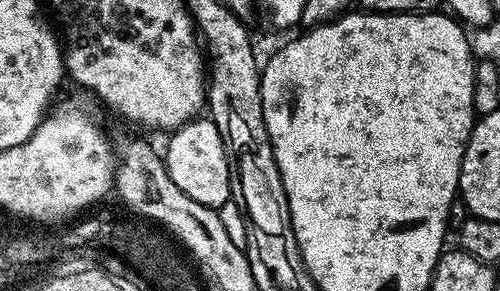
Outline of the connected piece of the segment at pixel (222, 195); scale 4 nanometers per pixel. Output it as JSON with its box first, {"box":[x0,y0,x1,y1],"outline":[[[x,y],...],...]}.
{"box":[163,118,232,209],"outline":[[[211,118],[189,120],[181,128],[175,129],[168,140],[168,153],[163,153],[164,165],[168,167],[174,183],[194,198],[202,206],[220,209],[232,195],[232,183],[228,177],[228,159],[224,149],[224,139],[220,137],[218,126]]]}

